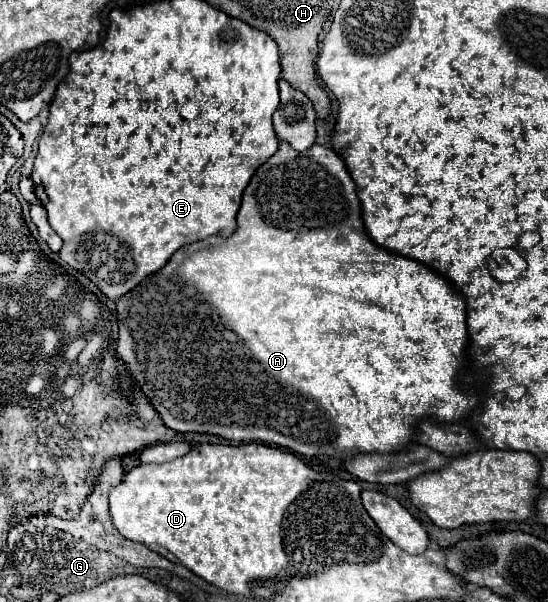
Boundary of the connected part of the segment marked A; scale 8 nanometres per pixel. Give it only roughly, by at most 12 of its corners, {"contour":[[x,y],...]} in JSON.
{"contour":[[287,142],[123,294],[175,432],[347,462],[473,414],[465,296]]}

